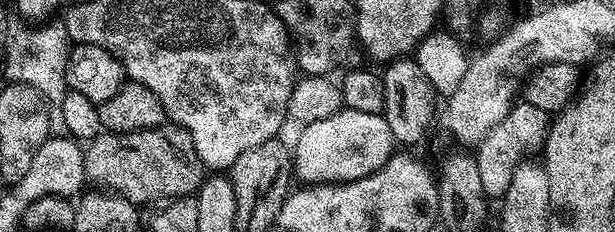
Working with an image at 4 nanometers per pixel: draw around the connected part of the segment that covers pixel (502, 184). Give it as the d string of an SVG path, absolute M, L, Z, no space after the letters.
M522 100L511 105L508 116L504 116L504 120L500 120L500 124L496 124L494 131L476 148L480 180L484 183L487 198L501 199L510 186L514 171L523 161L522 154L534 154L537 150L539 153L545 147L551 123L551 115L547 111L536 108L531 102Z

